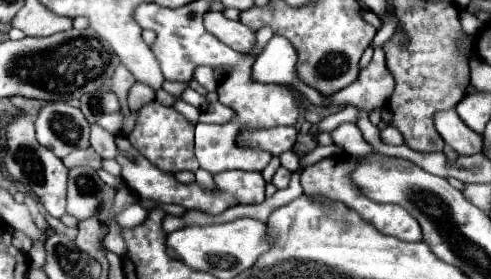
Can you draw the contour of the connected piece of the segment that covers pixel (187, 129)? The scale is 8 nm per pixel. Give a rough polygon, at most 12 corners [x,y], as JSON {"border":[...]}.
{"border":[[155,100],[127,136],[163,172],[195,172],[194,126]]}

